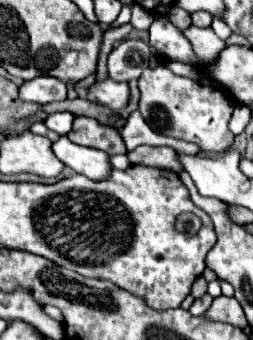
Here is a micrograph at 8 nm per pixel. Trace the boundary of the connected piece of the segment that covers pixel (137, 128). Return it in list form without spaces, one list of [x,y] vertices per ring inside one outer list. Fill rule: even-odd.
[[[134,112],[126,126],[120,130],[120,136],[126,144],[126,152],[134,150],[136,146],[142,146],[142,144],[148,144],[148,146],[170,146],[174,148],[176,152],[188,152],[188,154],[200,154],[200,148],[192,142],[186,142],[186,140],[176,140],[176,138],[168,138],[168,136],[162,136],[162,134],[156,134],[152,132],[152,128],[148,128],[148,124],[144,122],[144,118],[140,116],[140,112]]]

